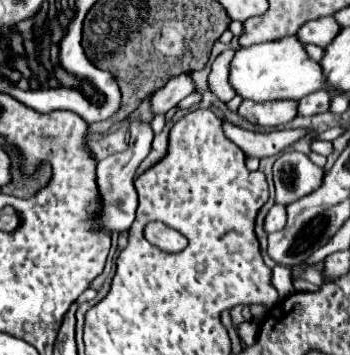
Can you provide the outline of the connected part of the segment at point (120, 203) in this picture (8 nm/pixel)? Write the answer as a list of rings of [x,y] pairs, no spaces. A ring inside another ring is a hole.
[[[135,118],[131,122],[131,140],[129,140],[129,148],[121,154],[113,154],[109,158],[103,158],[97,162],[97,184],[99,184],[99,192],[103,198],[103,212],[101,212],[101,224],[111,230],[111,232],[125,232],[131,228],[133,220],[135,220],[135,210],[137,210],[137,190],[133,186],[133,178],[135,178],[135,170],[137,166],[145,160],[145,156],[151,150],[151,140],[153,140],[153,130],[149,122],[141,122],[139,118]]]

